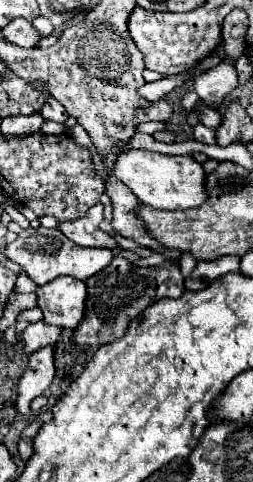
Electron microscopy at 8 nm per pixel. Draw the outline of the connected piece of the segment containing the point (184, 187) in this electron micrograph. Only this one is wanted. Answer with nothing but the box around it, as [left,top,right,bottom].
[113,150,207,210]

